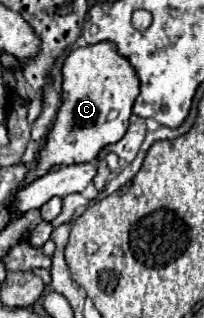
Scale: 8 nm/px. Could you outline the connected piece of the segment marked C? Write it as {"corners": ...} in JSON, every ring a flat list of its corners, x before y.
{"corners":[[102,41,76,47,66,57,62,75,62,89,66,91,66,99,56,115,52,129,48,131,44,147,38,153,38,167,28,173,28,177,22,181,22,187,48,173,50,167,94,161,102,147,120,141,128,129,128,119,132,115,132,105,138,97,140,85,136,81,134,69,128,65,128,61,124,61,124,57,116,53,112,43]]}

